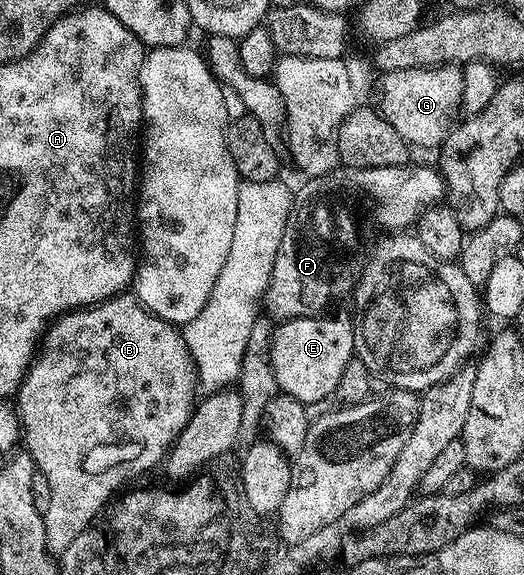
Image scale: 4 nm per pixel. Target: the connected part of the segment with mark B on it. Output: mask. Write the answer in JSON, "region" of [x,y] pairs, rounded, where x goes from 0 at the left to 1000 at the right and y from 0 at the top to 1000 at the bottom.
{"region":[[[229,511],[210,515],[183,529],[170,529],[151,536],[137,536],[116,550],[107,550],[90,565],[78,584],[78,597],[71,605],[71,617],[57,628],[50,652],[36,666],[32,680],[32,725],[40,739],[40,765],[48,784],[67,807],[73,826],[84,828],[94,838],[94,887],[80,890],[86,908],[86,939],[99,963],[124,957],[124,950],[139,944],[139,936],[155,929],[164,918],[183,910],[181,896],[206,882],[208,871],[237,847],[240,835],[281,821],[296,805],[317,795],[323,781],[332,772],[342,750],[355,741],[368,715],[368,701],[376,692],[376,656],[372,637],[365,631],[365,612],[349,591],[347,576],[321,557],[294,550],[281,541],[256,513]]]}

